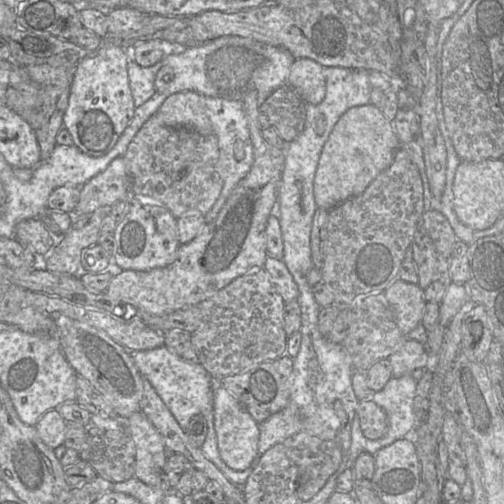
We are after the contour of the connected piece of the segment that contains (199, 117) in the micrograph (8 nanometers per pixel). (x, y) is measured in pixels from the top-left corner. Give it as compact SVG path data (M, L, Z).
M196 91L172 94L163 102L156 115L165 126L211 134L213 128L203 106L203 97Z

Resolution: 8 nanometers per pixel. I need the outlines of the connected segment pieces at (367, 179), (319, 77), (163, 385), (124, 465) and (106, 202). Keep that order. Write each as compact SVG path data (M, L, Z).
M369 103L348 109L334 126L321 152L313 184L317 208L329 210L362 194L391 165L399 147L392 121L378 107Z
M311 59L294 60L288 83L293 86L306 103L317 105L326 95L323 67Z
M165 346L130 351L130 354L142 376L151 383L184 432L196 414L204 416L209 429L214 428L214 379L199 362L186 361Z
M90 425L79 456L98 476L112 483L134 477L135 444L126 427L103 429Z
M123 157L115 158L101 173L80 187L80 197L72 215L74 219L98 208L109 208L131 195L130 176Z

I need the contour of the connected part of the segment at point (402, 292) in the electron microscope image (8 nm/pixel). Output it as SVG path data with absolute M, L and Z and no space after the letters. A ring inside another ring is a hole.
M396 279L383 293L392 309L397 326L404 335L421 323L427 301L418 284Z

